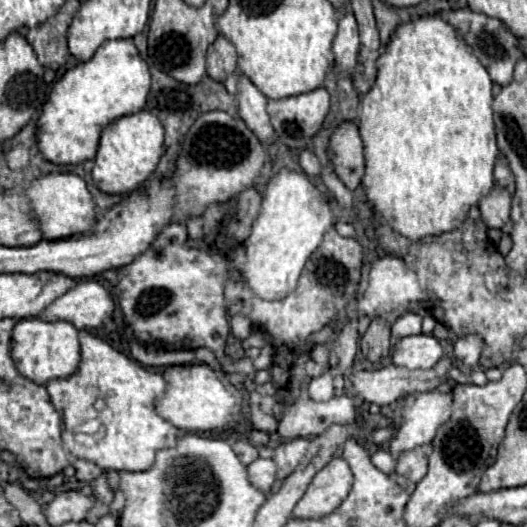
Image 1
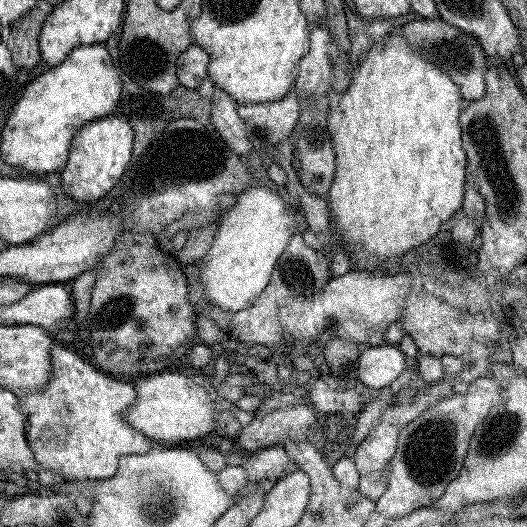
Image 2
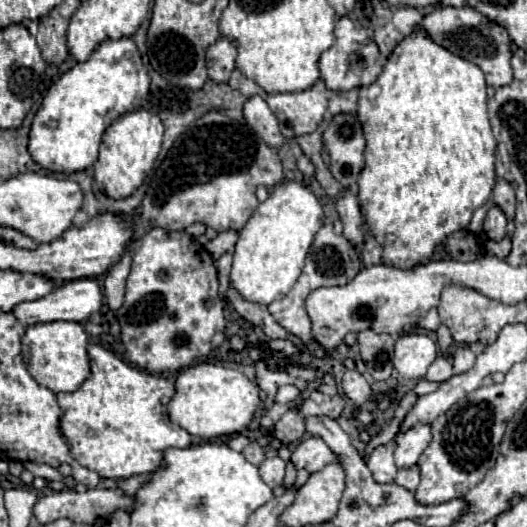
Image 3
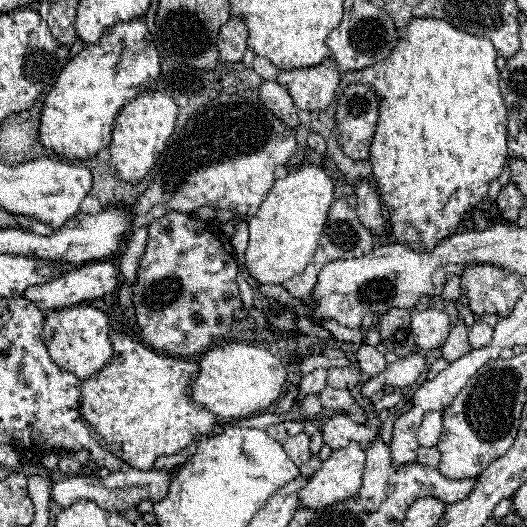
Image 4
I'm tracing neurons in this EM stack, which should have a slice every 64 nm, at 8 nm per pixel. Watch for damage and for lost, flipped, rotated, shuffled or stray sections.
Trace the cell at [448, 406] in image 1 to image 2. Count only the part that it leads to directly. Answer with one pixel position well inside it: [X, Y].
[372, 455]

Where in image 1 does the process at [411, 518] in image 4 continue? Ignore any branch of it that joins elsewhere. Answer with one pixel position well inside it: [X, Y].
[468, 442]

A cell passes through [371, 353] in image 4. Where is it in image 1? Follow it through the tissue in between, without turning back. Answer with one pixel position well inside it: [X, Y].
[392, 383]

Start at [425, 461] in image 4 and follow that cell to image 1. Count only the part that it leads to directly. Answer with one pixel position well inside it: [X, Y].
[413, 465]

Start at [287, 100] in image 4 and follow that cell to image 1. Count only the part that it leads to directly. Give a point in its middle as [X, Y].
[252, 107]

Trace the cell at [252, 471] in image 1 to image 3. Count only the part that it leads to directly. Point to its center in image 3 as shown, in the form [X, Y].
[272, 471]

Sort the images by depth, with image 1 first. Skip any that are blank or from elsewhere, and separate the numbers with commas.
1, 2, 3, 4

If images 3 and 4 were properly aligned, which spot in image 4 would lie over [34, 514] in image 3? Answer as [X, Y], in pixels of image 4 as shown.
[57, 498]

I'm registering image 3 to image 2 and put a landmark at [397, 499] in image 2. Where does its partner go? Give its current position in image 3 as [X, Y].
[434, 487]

